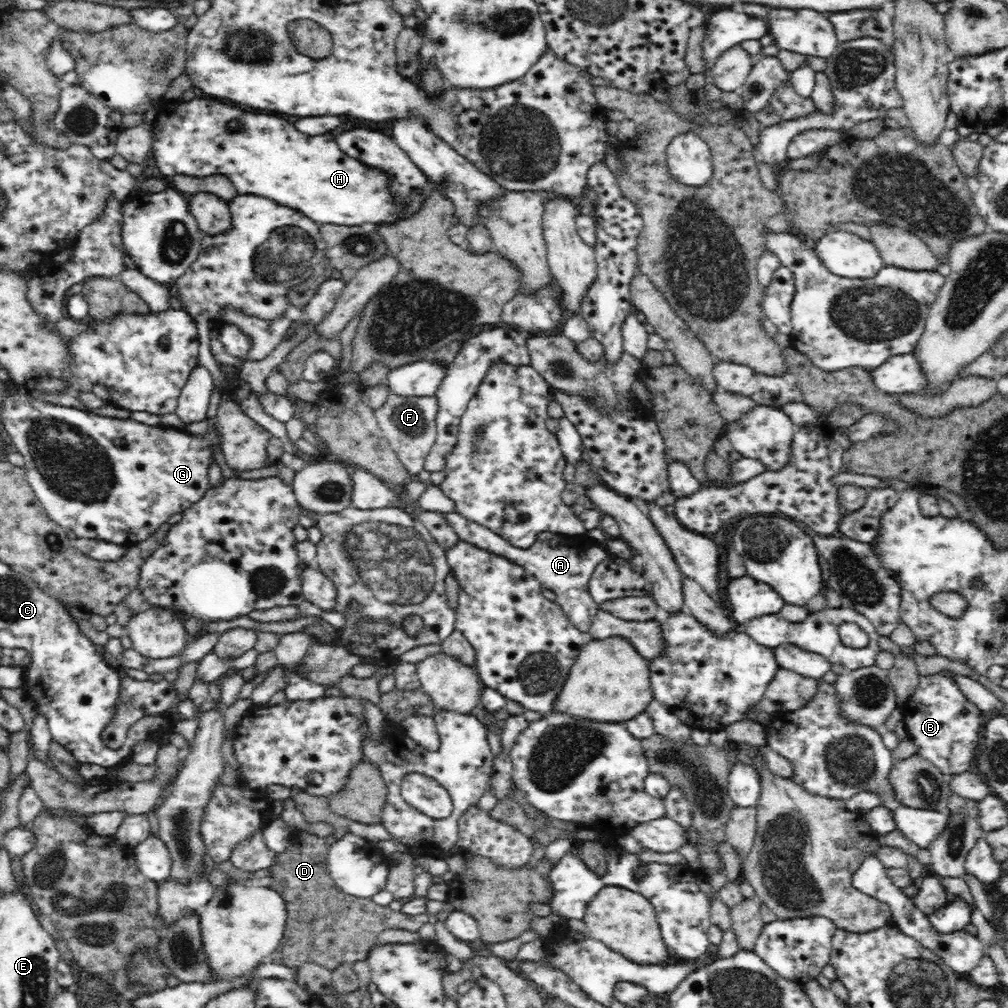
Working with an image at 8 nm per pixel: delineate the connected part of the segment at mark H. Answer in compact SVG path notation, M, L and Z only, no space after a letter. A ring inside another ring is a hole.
M199 97L188 102L185 102L183 100L177 102L164 101L161 107L158 109L157 116L154 118L151 126L153 134L152 150L154 153L154 162L156 163L156 167L158 167L158 171L160 171L160 174L163 175L166 180L178 174L184 174L185 176L194 176L195 178L204 178L204 176L212 176L214 174L224 174L224 176L228 176L228 178L234 182L234 186L236 186L236 190L238 190L240 194L258 194L258 196L266 196L266 198L272 198L272 200L276 200L276 202L284 204L284 206L290 206L290 208L294 208L294 210L298 210L298 212L306 214L306 216L308 216L308 218L312 218L314 222L320 222L319 225L390 225L394 222L407 220L406 217L410 218L412 215L416 214L417 211L420 211L423 202L427 200L428 193L426 195L413 195L413 198L411 199L411 206L406 211L401 211L398 213L396 206L388 206L388 202L394 201L388 200L388 190L384 190L384 178L388 178L388 176L386 176L382 170L370 168L370 166L364 166L362 162L356 162L354 158L346 156L342 150L338 150L338 146L336 146L336 142L334 142L334 136L332 136L330 132L326 132L326 134L318 134L318 136L306 136L306 134L302 134L302 132L296 132L292 124L292 120L285 118L276 118L276 115L268 116L268 114L254 114L249 113L247 110L238 110L238 108L226 106L226 104L222 104L222 102L216 102L216 100L212 100L212 97ZM232 119L238 119L238 121L244 124L244 126L240 126L240 132L230 132L229 128L227 128L226 124L228 124L228 122L230 122ZM388 210L392 210L392 212L394 212L390 218L388 218Z

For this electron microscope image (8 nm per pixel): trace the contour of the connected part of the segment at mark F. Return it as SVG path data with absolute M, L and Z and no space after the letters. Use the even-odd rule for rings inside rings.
M389 391L386 402L380 408L373 410L379 434L388 440L392 451L397 454L410 475L416 476L423 469L425 460L435 444L437 437L436 400L436 395L402 396Z

